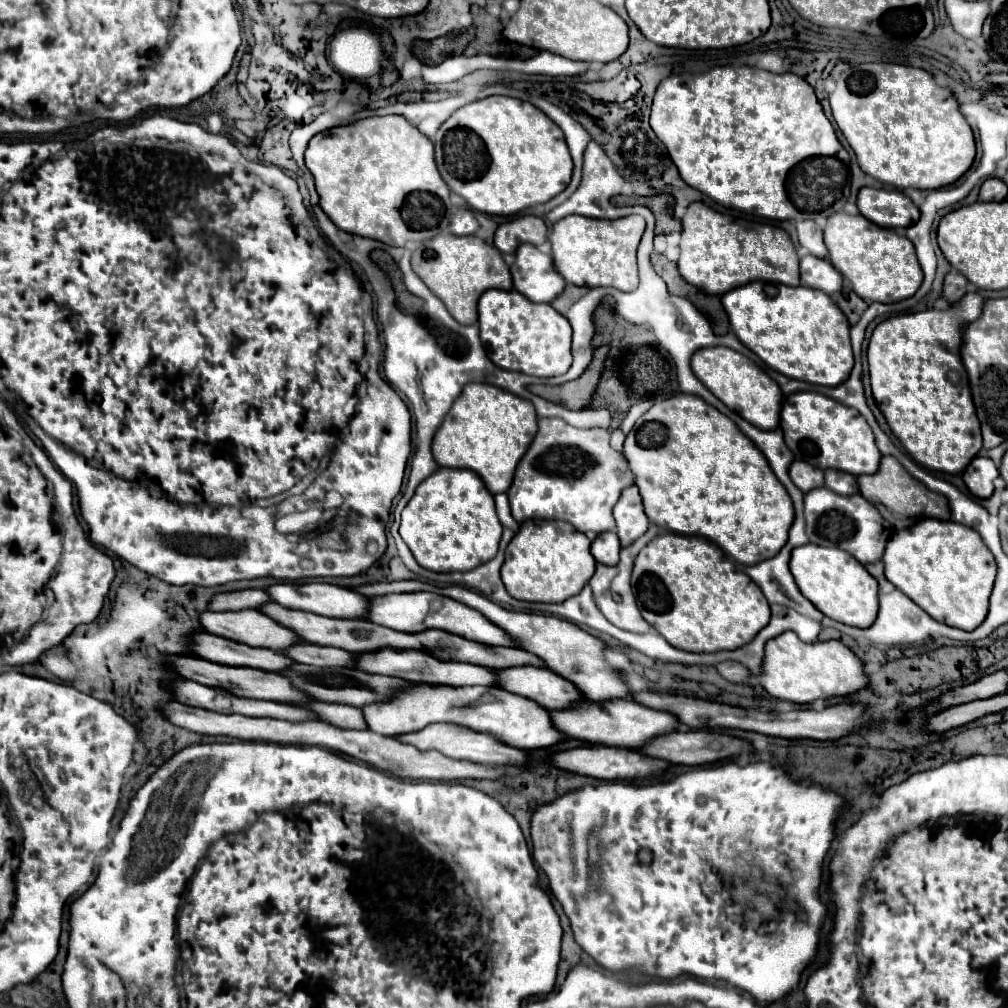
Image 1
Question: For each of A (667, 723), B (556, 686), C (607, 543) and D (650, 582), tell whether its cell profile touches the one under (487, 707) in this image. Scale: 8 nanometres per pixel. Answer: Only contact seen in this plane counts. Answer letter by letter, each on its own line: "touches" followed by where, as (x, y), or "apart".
A: touches (556, 726)
B: touches (523, 697)
C: apart
D: apart

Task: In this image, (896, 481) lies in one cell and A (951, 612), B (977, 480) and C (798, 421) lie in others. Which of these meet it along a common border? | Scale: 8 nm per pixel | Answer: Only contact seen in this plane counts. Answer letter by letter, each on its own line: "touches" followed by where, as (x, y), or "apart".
A: touches (920, 519)
B: apart
C: touches (875, 472)

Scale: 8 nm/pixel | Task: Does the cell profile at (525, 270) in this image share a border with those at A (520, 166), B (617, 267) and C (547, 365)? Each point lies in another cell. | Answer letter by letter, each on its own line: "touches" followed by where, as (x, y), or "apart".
A: apart
B: touches (555, 267)
C: touches (529, 299)

